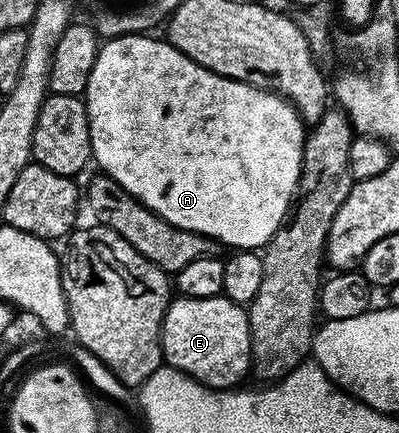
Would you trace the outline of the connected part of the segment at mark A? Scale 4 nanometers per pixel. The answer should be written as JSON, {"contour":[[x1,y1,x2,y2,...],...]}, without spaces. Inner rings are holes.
{"contour":[[145,32,141,33,125,33,123,37,112,37,103,40,98,46,98,54,96,55,96,63,92,63,92,75,88,75,88,87,84,94,86,102,86,110,88,111,88,119,90,120,90,138,92,139,92,161,96,166,99,165,101,172,105,176,110,177,116,183,120,183,120,187,124,187,124,191,128,191,137,199,137,201,148,206,157,217,162,217,168,223,172,223,181,229,188,231,196,231,205,237,211,237,214,241,221,243,223,246,231,245,229,248,234,251,258,251,265,247,272,239,272,235,282,226,282,221,286,218,286,212,290,209,290,202,294,200,294,192,298,186,300,179,300,171,302,170,302,148,306,142,307,130,304,128,304,122,294,109,294,106,289,101,284,100,283,97,277,97,275,93,271,93,269,89,257,89,254,85,249,85,243,81,236,79,228,79,224,75,216,75,212,71,208,71,204,67,200,67,200,63,196,63,192,59,188,59,188,55,184,55,180,51,176,51,176,47,172,47,170,42,158,37,146,37]]}

